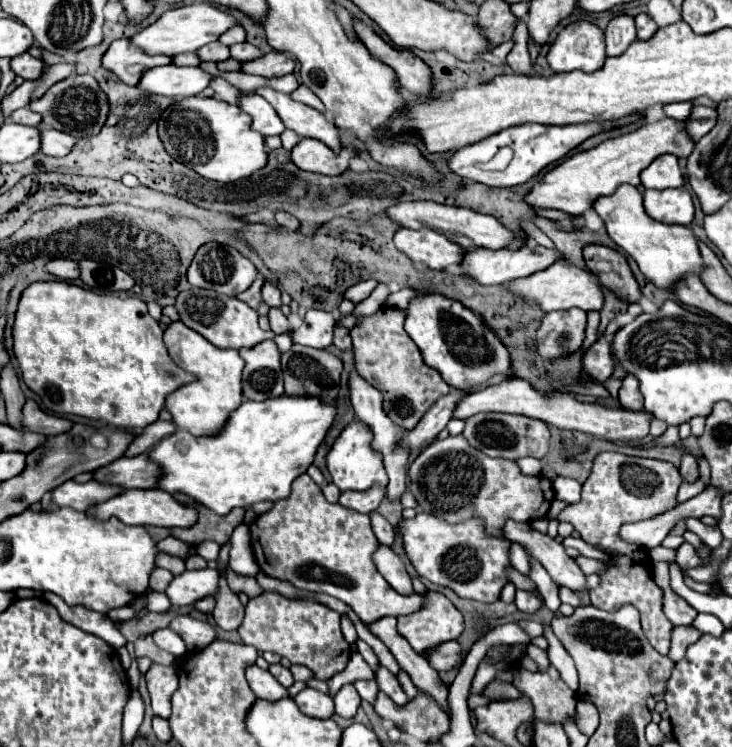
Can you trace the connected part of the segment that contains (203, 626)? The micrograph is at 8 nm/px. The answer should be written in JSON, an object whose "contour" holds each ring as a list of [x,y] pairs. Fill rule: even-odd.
{"contour":[[[176,615],[168,627],[184,639],[188,651],[204,649],[206,645],[210,645],[216,639],[214,629],[206,621],[192,619],[190,615]]]}

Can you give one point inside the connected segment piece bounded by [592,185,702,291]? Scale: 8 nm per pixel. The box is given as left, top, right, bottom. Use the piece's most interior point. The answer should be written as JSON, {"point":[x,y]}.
{"point":[665,253]}

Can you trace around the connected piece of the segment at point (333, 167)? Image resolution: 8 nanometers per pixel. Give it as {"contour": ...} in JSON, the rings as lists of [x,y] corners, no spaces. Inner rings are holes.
{"contour":[[[300,139],[292,149],[292,161],[304,171],[316,171],[324,175],[340,175],[348,169],[348,161],[354,157],[354,149],[342,147],[340,153],[334,153],[328,145],[318,143],[318,139]]]}

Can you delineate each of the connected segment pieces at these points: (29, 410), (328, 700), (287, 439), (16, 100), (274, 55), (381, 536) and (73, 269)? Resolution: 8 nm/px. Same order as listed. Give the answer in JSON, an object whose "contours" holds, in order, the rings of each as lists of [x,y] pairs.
{"contours":[[[[28,399],[24,409],[22,409],[22,425],[28,431],[34,433],[42,433],[42,435],[60,435],[66,433],[72,427],[70,419],[64,417],[56,417],[52,413],[46,413],[38,407],[38,403],[34,399]]],[[[302,689],[296,697],[294,697],[296,705],[310,717],[318,717],[318,719],[328,719],[334,713],[334,701],[330,695],[316,691],[316,689]]],[[[282,395],[282,397],[266,399],[266,401],[262,401],[262,403],[244,401],[236,411],[230,413],[230,419],[226,421],[226,427],[222,427],[222,431],[218,431],[216,435],[212,435],[212,437],[210,437],[210,435],[206,435],[206,437],[204,437],[204,435],[194,437],[194,435],[190,435],[188,431],[178,429],[176,433],[164,437],[164,439],[148,453],[148,459],[160,467],[160,479],[158,479],[158,487],[160,487],[160,489],[164,489],[164,491],[168,491],[168,493],[184,493],[184,495],[192,497],[194,501],[202,503],[204,507],[212,509],[214,513],[226,515],[226,513],[228,513],[230,509],[234,509],[234,507],[250,507],[250,505],[254,505],[254,503],[258,503],[258,501],[278,501],[278,499],[288,497],[288,495],[290,495],[290,485],[292,485],[292,481],[294,481],[300,473],[306,473],[308,465],[310,465],[312,459],[314,459],[314,453],[316,453],[318,445],[322,443],[326,431],[330,429],[332,421],[334,421],[334,415],[336,415],[334,405],[322,405],[322,403],[318,401],[318,397],[306,397],[306,395],[300,395],[300,397]]],[[[42,75],[38,79],[32,79],[32,81],[24,81],[20,87],[16,87],[12,93],[4,95],[2,99],[2,113],[4,117],[8,117],[12,111],[28,105],[28,99],[30,99],[30,91],[34,91],[34,87],[38,87],[38,83],[42,83]]],[[[272,51],[268,55],[252,59],[250,63],[242,63],[242,71],[250,75],[262,75],[262,77],[282,77],[286,73],[292,73],[294,65],[296,63],[286,53]]],[[[378,511],[370,513],[370,521],[372,521],[372,529],[374,529],[378,541],[382,545],[392,545],[392,541],[394,541],[394,527]]],[[[64,257],[48,261],[46,269],[48,269],[52,275],[60,277],[62,281],[72,281],[72,279],[78,279],[78,277],[80,277],[80,267],[78,267],[78,263],[72,261],[72,259],[64,259]]]]}

